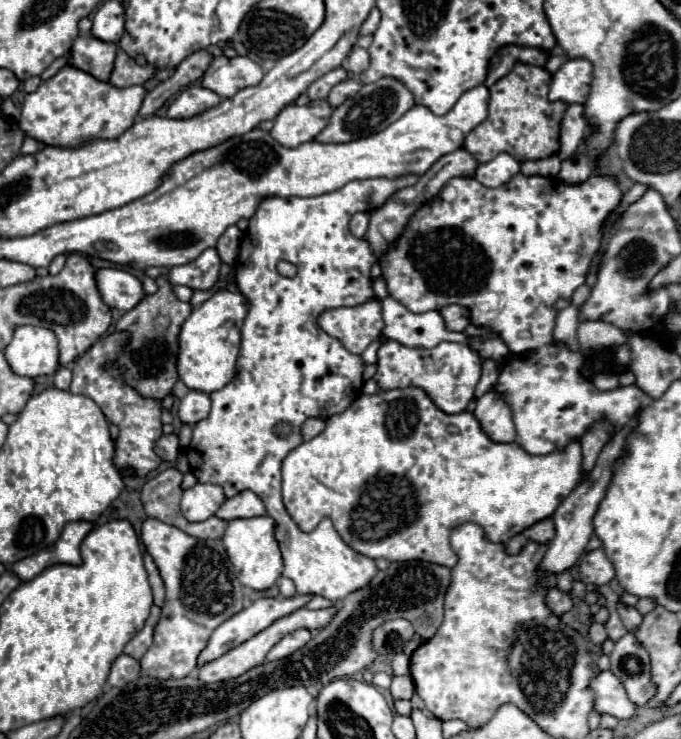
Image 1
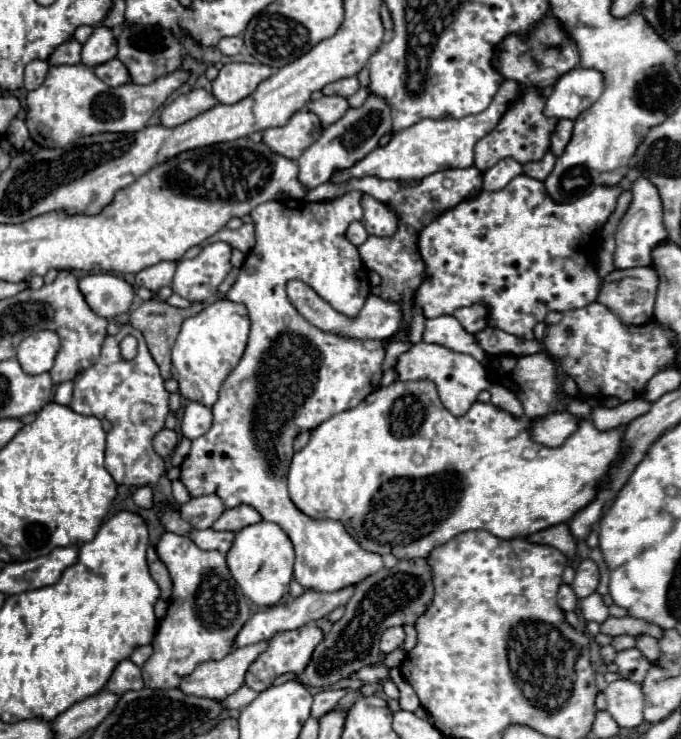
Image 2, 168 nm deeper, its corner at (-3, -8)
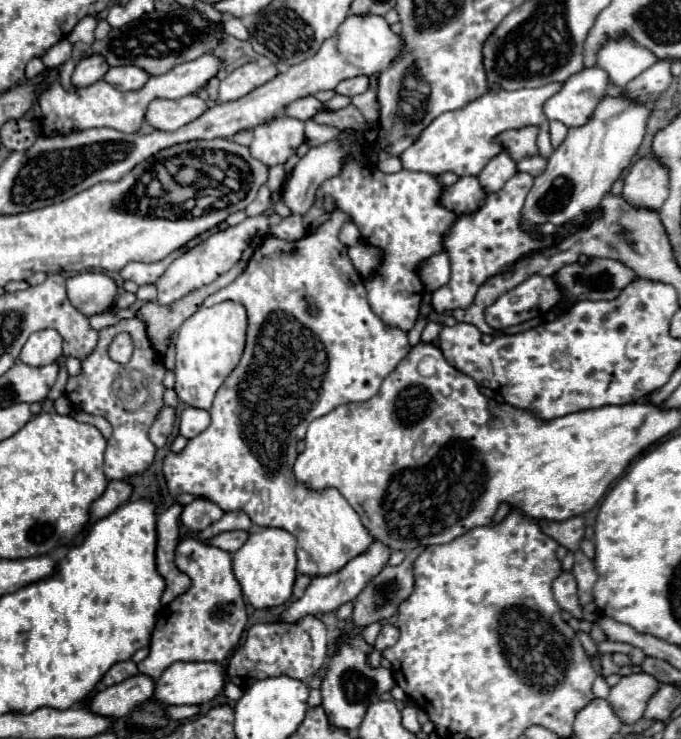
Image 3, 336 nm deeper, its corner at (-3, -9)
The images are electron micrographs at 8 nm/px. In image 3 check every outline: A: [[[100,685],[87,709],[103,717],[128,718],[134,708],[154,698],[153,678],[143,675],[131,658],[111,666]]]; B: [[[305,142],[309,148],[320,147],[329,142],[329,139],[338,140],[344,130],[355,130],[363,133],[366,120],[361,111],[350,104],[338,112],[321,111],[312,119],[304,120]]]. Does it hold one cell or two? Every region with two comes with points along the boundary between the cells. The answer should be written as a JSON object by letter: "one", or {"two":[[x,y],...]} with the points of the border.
{"A":{"two":[[139,671],[137,674],[110,686],[101,686]]},"B":{"two":[[311,119],[332,126],[337,125],[343,130]]}}

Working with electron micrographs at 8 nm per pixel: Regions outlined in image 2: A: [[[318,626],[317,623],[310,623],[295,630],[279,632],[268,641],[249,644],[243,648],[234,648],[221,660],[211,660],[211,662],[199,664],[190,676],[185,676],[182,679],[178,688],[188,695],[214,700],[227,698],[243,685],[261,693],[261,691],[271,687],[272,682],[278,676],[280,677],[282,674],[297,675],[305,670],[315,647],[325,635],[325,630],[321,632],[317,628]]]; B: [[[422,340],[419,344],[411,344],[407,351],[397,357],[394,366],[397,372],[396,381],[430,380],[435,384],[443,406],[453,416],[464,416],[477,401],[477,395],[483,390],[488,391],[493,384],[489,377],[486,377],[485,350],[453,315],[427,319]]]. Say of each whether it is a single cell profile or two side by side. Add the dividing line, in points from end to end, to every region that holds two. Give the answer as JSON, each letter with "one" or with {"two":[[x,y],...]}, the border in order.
{"A":{"two":[[268,641],[268,646],[246,669],[244,675],[245,684]]},"B":{"two":[[422,341],[437,343],[454,351],[468,353],[485,367]]}}

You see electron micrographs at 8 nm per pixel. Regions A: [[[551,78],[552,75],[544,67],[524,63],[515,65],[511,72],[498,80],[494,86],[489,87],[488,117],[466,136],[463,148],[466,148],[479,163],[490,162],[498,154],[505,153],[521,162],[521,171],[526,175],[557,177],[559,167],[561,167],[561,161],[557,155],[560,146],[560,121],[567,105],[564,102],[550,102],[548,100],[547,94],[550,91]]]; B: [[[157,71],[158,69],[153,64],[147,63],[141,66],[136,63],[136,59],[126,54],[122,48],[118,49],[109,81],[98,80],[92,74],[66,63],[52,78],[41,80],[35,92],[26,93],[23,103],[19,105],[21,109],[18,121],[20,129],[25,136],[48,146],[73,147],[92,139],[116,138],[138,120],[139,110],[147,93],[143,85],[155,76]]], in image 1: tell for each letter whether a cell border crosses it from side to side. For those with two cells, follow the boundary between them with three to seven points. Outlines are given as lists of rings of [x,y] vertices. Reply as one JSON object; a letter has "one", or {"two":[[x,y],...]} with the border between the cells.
{"A":{"two":[[556,155],[552,154],[537,159],[528,159],[521,163]]},"B":{"two":[[108,81],[117,87],[126,87],[138,83],[142,85]]}}

